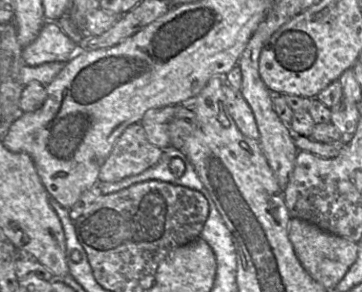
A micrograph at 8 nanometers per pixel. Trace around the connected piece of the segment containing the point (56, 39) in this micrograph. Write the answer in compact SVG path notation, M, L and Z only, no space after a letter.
M47 21L38 37L23 49L23 60L27 66L39 66L48 62L67 63L78 46L67 36L57 22Z

